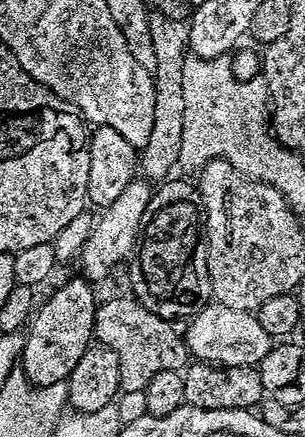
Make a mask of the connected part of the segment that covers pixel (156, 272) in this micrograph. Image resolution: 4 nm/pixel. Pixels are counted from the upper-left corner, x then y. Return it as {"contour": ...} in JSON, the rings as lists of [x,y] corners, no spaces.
{"contour":[[[170,179],[167,183],[159,182],[150,192],[150,200],[142,210],[140,230],[133,240],[134,252],[130,255],[130,287],[133,298],[156,311],[163,317],[173,316],[173,311],[182,307],[182,302],[200,287],[200,275],[194,272],[196,267],[196,248],[200,243],[200,200],[197,186],[193,182],[185,183],[182,179]]]}

